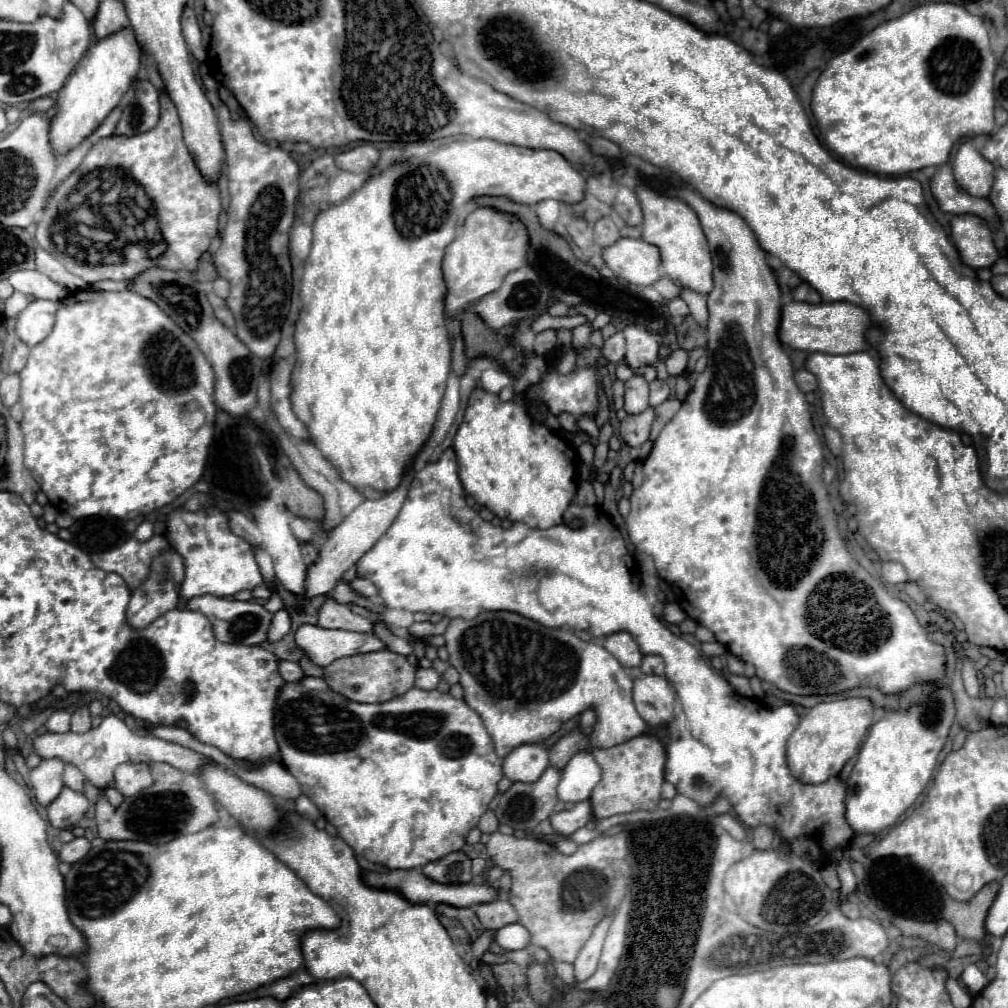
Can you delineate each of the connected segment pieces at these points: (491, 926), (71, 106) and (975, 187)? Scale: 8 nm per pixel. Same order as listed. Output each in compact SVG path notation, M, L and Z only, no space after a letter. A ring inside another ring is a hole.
M505 898L485 902L485 904L477 904L475 914L479 916L483 928L487 928L487 930L499 930L505 924L517 922L515 908Z
M123 28L117 34L95 42L81 58L63 90L57 94L57 114L51 118L51 150L55 156L69 154L73 148L77 148L91 132L101 126L107 114L119 106L121 96L129 90L139 70L141 48L135 42L137 40L133 32L129 28Z
M963 142L953 158L953 174L957 184L971 196L987 198L993 186L993 166L971 142Z

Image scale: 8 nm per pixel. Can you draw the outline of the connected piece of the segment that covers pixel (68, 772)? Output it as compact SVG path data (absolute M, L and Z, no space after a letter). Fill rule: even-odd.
M67 764L67 766L65 766L65 776L63 776L63 780L65 780L65 786L67 786L67 788L71 788L71 790L75 790L75 792L83 792L85 776L79 772L79 768Z

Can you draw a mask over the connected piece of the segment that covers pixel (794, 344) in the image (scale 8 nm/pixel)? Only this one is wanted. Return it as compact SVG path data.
M789 302L783 306L779 340L781 344L805 352L827 352L827 354L851 354L869 350L865 342L865 330L871 324L869 314L851 304L851 302L833 302L833 304L807 304L807 302Z

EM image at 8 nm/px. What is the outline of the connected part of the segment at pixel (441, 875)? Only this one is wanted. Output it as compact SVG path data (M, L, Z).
M461 850L451 852L441 860L423 866L423 874L439 884L469 884L473 880L471 858Z

